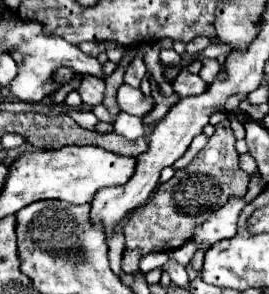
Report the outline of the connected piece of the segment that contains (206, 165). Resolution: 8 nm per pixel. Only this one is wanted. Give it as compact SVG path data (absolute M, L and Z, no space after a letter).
M222 120L216 126L216 132L208 138L208 144L196 154L196 158L182 170L160 184L146 204L136 208L122 232L126 236L126 252L122 260L124 272L136 272L140 258L150 252L170 252L180 248L190 240L194 228L208 220L208 216L222 208L230 198L240 198L248 190L248 174L238 166L238 152L234 148L234 134L230 128L230 120Z

